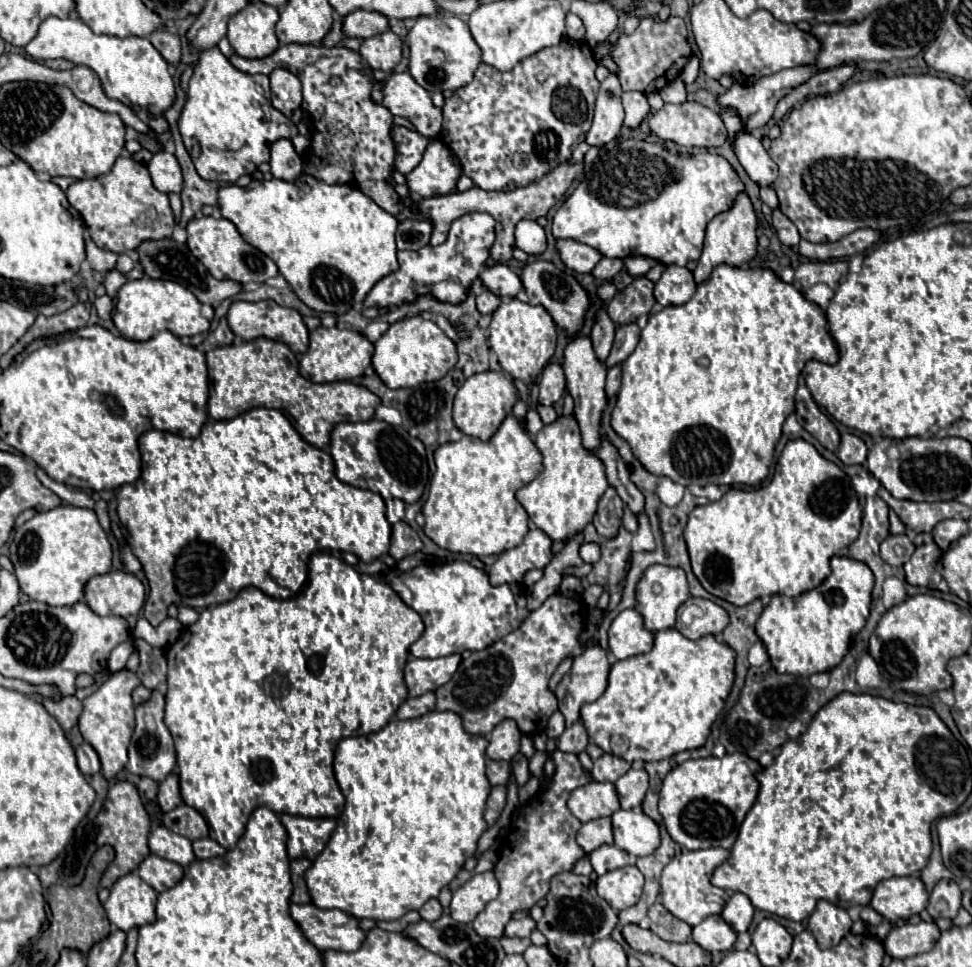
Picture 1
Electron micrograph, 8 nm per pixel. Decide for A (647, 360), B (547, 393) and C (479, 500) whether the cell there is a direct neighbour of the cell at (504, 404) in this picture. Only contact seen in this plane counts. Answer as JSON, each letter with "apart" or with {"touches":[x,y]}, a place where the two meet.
{"A":"apart","B":"apart","C":{"touches":[494,432]}}

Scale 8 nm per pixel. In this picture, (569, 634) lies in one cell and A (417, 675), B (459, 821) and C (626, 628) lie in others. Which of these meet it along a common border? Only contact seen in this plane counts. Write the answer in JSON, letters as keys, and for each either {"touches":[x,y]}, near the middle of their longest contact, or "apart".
{"A":{"touches":[450,678]},"B":{"touches":[461,723]},"C":"apart"}

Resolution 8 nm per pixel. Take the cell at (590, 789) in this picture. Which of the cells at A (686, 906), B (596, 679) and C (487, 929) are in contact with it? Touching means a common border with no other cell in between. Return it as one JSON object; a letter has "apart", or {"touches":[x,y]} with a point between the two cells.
{"A":"apart","B":"apart","C":{"touches":[568,798]}}

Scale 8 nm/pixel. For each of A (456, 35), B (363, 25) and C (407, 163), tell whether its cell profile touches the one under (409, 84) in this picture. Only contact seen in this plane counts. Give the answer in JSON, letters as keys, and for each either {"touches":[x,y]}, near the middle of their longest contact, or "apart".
{"A":{"touches":[418,83]},"B":"apart","C":{"touches":[422,134]}}

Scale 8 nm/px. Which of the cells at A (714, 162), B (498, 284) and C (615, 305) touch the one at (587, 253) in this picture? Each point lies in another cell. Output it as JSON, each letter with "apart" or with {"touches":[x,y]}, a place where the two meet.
{"A":{"touches":[583,243]},"B":"apart","C":"apart"}

